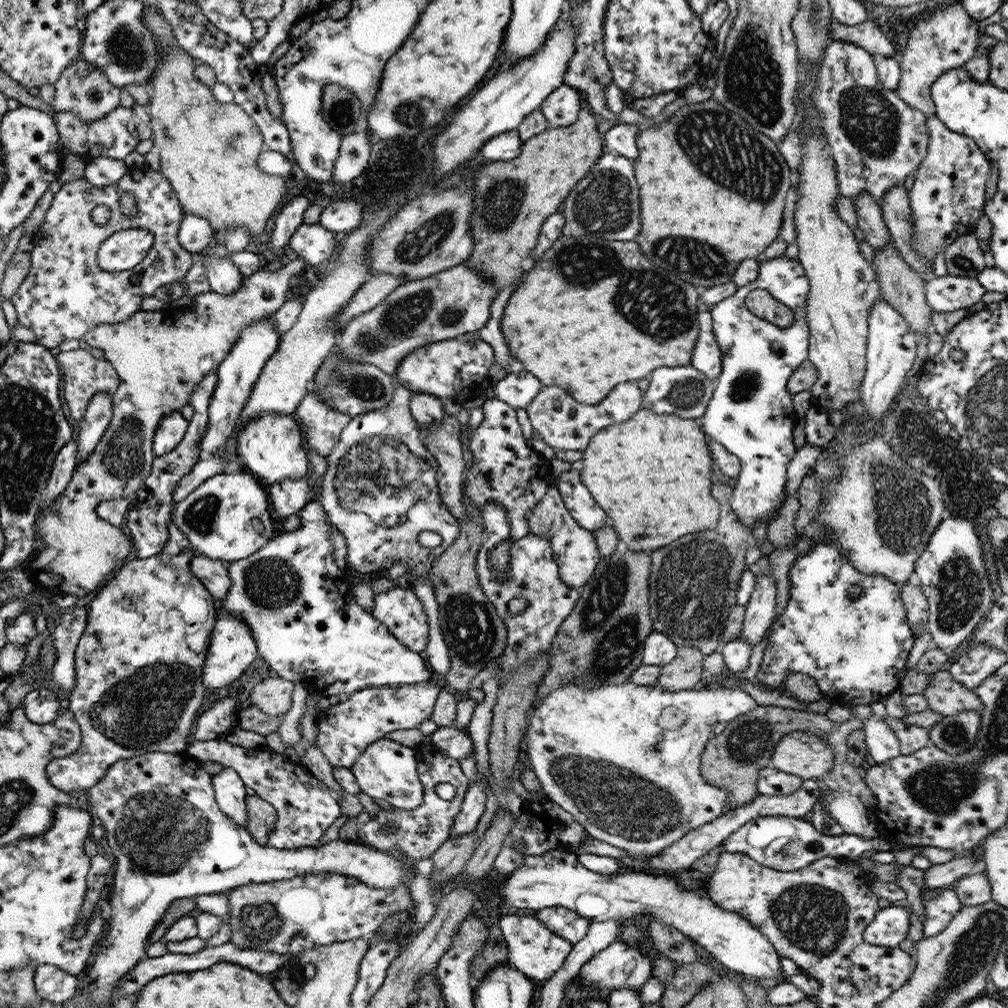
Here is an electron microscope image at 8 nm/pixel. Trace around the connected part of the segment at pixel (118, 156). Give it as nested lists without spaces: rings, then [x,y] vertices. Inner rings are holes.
[[[135,103],[130,108],[118,106],[100,120],[94,120],[90,124],[84,124],[78,114],[74,112],[56,113],[57,128],[60,140],[64,140],[64,148],[87,164],[93,158],[104,156],[115,160],[123,160],[130,152],[136,150],[141,140],[148,140],[152,136],[150,114],[147,106]]]

